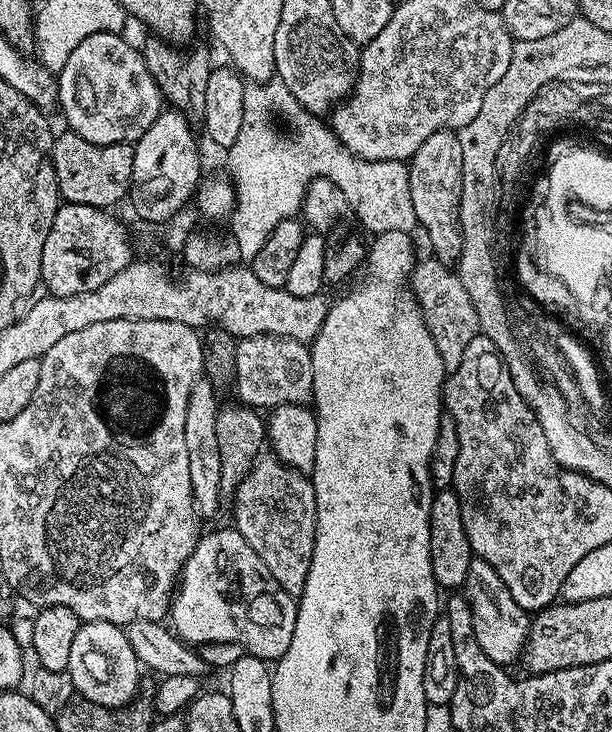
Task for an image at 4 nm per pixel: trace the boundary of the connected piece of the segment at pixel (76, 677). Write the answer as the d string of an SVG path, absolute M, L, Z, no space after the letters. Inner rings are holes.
M84 622L81 623L77 633L74 634L74 643L71 645L70 660L67 671L72 675L72 681L77 693L83 699L94 702L103 708L122 708L137 699L140 688L140 672L142 665L134 654L134 648L128 641L128 633L119 624L110 622Z

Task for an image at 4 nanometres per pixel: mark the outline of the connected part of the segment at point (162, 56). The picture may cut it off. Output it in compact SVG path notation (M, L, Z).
M155 34L147 38L149 40L142 44L142 55L146 62L146 70L150 70L161 97L167 103L169 100L172 103L169 105L175 111L181 112L189 124L203 125L206 114L206 85L210 83L210 74L214 67L211 54L200 44L188 48L189 46L169 44L167 40L162 40Z

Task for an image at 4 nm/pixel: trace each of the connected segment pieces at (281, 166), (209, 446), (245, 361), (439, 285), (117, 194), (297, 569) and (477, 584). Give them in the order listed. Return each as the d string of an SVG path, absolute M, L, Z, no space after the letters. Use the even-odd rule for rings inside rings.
M278 75L245 87L242 130L238 133L238 142L226 150L226 172L236 189L230 236L241 261L254 259L266 238L270 238L270 230L301 211L308 183L319 176L325 176L342 190L349 209L353 213L356 211L359 227L365 233L379 234L386 230L411 233L417 227L416 215L408 203L407 163L403 160L360 160L337 144L336 136L326 127L325 121L323 124L320 120L323 119L319 115L304 109L298 98L290 94L290 86ZM272 112L277 112L292 127L292 140L283 140L272 129Z
M207 378L194 382L190 390L190 402L186 402L186 458L190 458L190 486L197 517L212 516L220 508L220 479L222 478L222 458L218 454L218 414L222 407L216 401L217 389Z
M245 336L236 346L236 379L234 392L240 395L239 403L257 410L271 410L283 404L312 404L314 374L312 354L303 340L291 340L285 336Z
M421 259L412 269L410 287L426 322L426 330L430 330L430 338L434 340L438 354L442 354L444 371L450 373L458 370L462 354L466 354L466 346L470 346L480 332L480 323L474 302L470 302L470 294L466 294L466 286L462 286L459 275L441 260L427 259Z
M64 130L52 141L52 161L61 201L108 210L129 195L134 174L131 144L91 144L77 132Z
M261 454L256 457L246 478L242 478L242 482L236 487L230 503L233 520L231 523L236 532L246 538L250 550L258 554L260 563L274 578L274 582L278 582L278 586L282 586L282 590L289 592L293 598L303 595L316 541L316 495L311 479L305 473L286 466L276 456Z
M473 558L462 594L467 598L472 611L472 633L478 646L482 646L482 654L501 666L509 666L515 660L517 663L521 659L524 644L528 641L530 616L522 606L518 606L518 602L514 602L510 590L506 590L506 582L502 582L494 566L490 566L490 562L485 560Z

